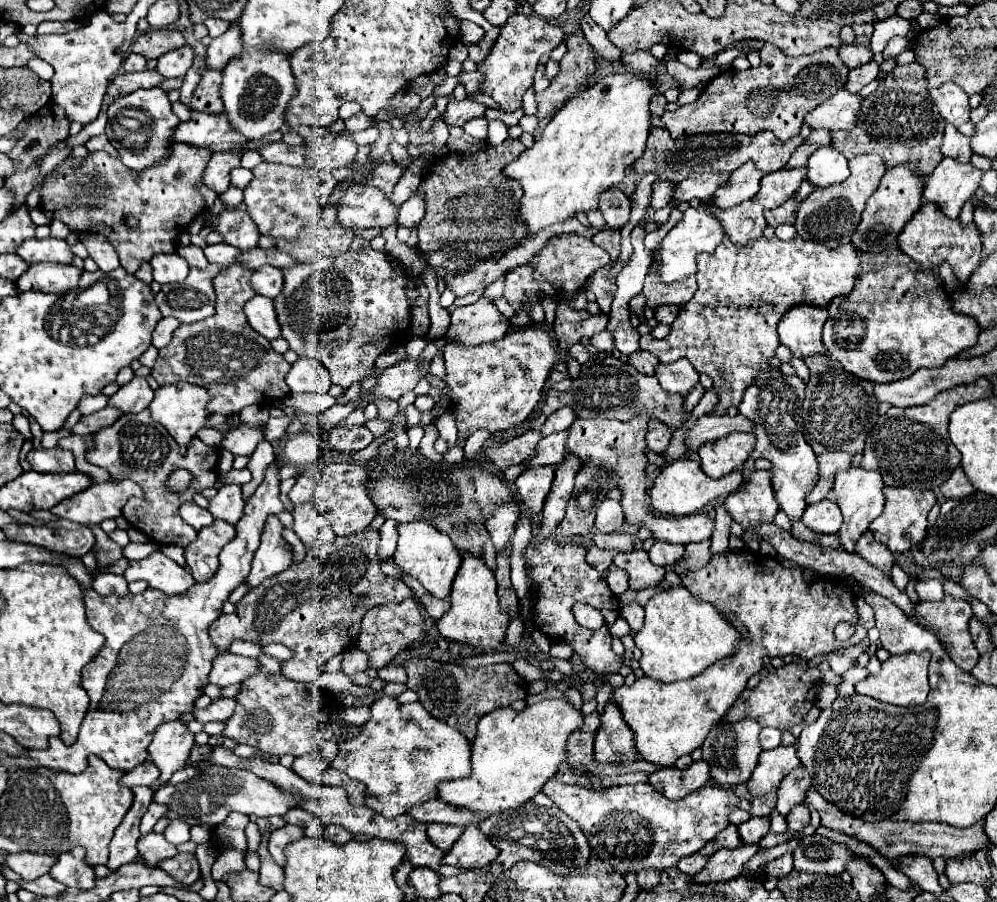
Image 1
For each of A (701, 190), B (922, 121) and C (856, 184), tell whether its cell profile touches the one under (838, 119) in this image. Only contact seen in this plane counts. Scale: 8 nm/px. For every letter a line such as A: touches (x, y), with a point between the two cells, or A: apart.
A: apart
B: touches (855, 123)
C: apart

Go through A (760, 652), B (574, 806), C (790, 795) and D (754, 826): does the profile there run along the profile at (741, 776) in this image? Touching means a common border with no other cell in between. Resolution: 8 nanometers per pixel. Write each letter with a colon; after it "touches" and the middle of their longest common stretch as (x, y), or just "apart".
A: touches (709, 731)
B: touches (721, 785)
C: apart
D: apart

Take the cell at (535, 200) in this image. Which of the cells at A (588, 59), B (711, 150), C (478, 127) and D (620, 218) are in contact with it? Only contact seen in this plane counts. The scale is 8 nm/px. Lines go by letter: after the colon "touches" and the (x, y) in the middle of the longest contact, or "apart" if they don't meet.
A: touches (568, 100)
B: touches (643, 149)
C: apart
D: touches (601, 195)

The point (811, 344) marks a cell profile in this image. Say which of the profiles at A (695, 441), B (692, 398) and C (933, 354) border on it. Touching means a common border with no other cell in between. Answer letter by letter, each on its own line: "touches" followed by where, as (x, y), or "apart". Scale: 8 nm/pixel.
A: apart
B: apart
C: touches (822, 330)

